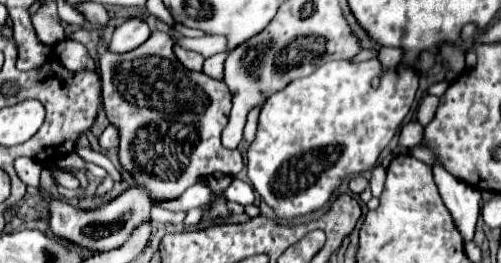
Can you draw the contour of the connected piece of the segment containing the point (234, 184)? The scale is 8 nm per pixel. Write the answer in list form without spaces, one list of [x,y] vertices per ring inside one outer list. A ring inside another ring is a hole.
[[[235,177],[231,181],[231,185],[219,197],[227,199],[227,201],[237,201],[241,205],[249,205],[255,199],[255,191],[253,191],[253,187],[249,183],[245,183],[245,181],[241,181],[241,179]]]

